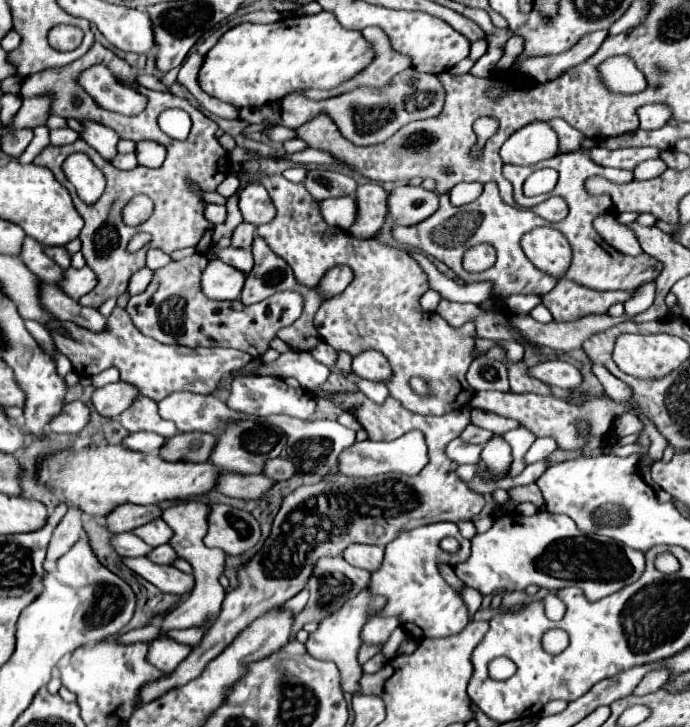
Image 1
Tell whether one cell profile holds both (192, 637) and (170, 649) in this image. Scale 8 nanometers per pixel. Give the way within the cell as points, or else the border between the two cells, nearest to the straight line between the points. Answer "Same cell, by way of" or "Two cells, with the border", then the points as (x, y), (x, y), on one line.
Two cells, with the border (166, 636), (168, 638), (173, 638), (174, 640), (176, 640), (176, 642), (179, 642), (180, 644), (191, 646), (193, 649)

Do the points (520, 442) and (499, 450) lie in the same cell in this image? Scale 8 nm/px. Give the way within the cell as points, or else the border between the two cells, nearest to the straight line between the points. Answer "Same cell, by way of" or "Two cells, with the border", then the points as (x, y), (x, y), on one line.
Two cells, with the border (501, 435), (501, 437), (506, 442), (508, 442), (508, 444), (512, 447), (513, 452), (513, 464), (510, 466), (508, 474)

